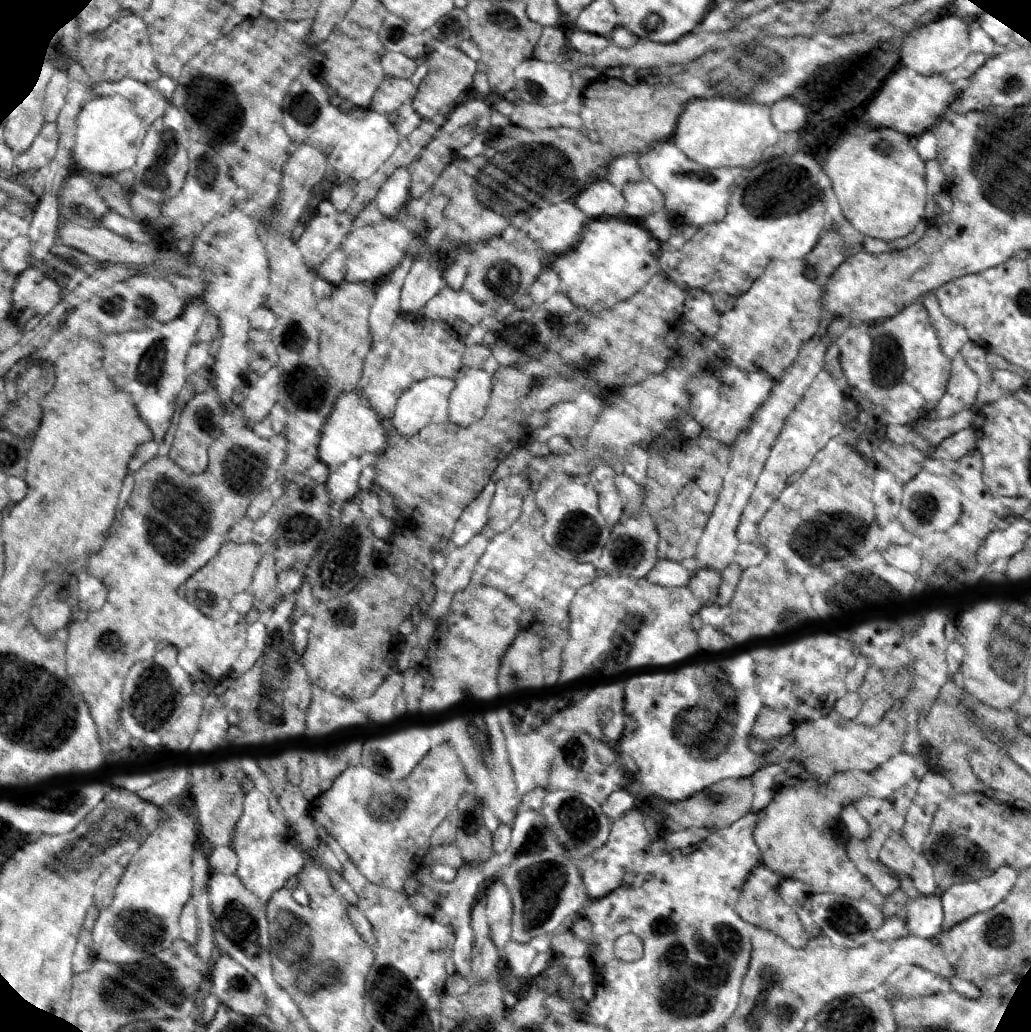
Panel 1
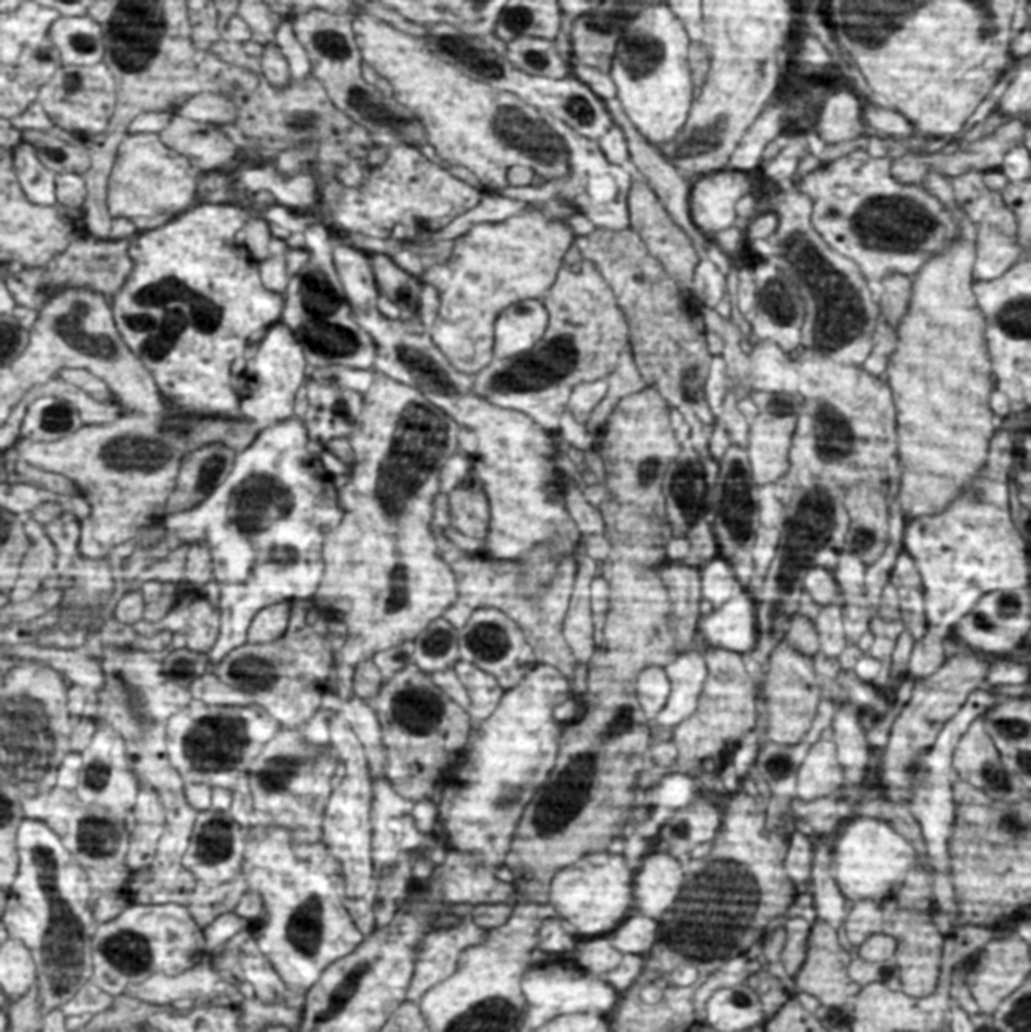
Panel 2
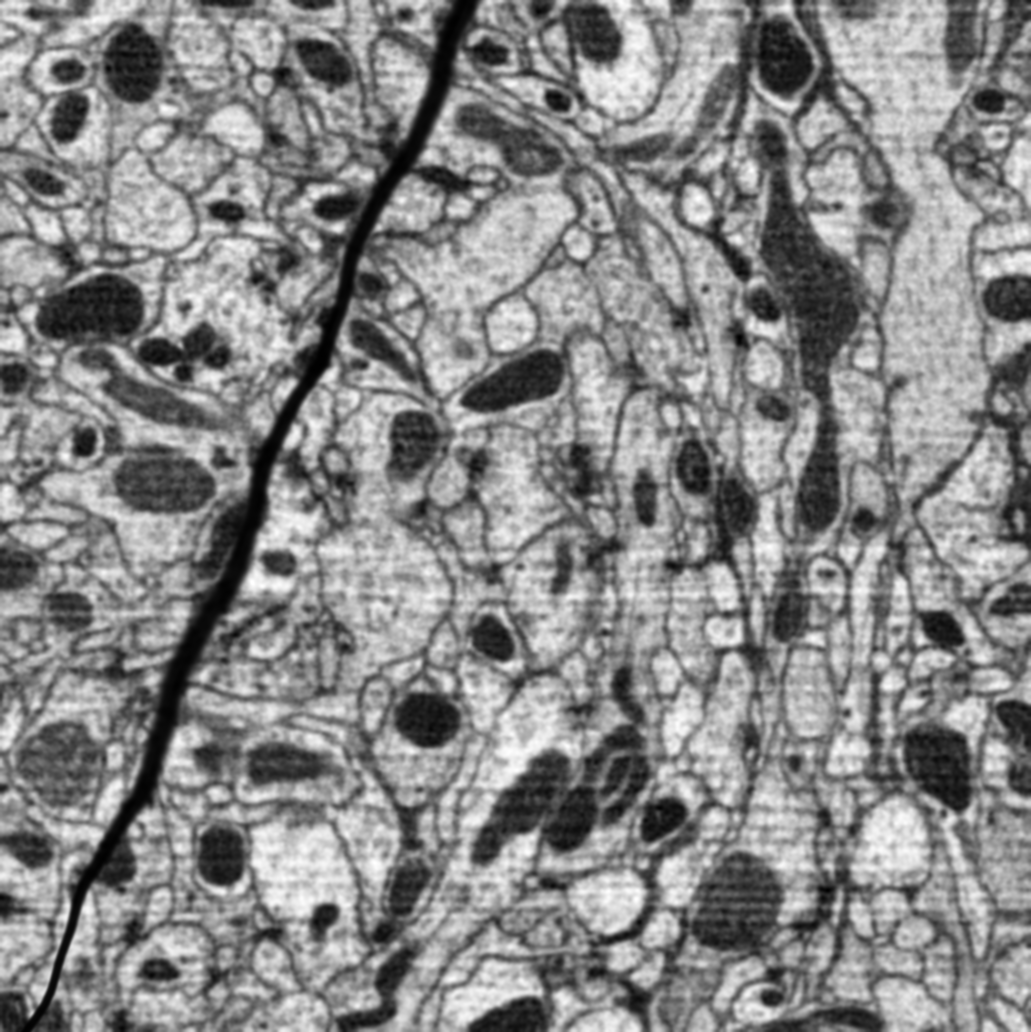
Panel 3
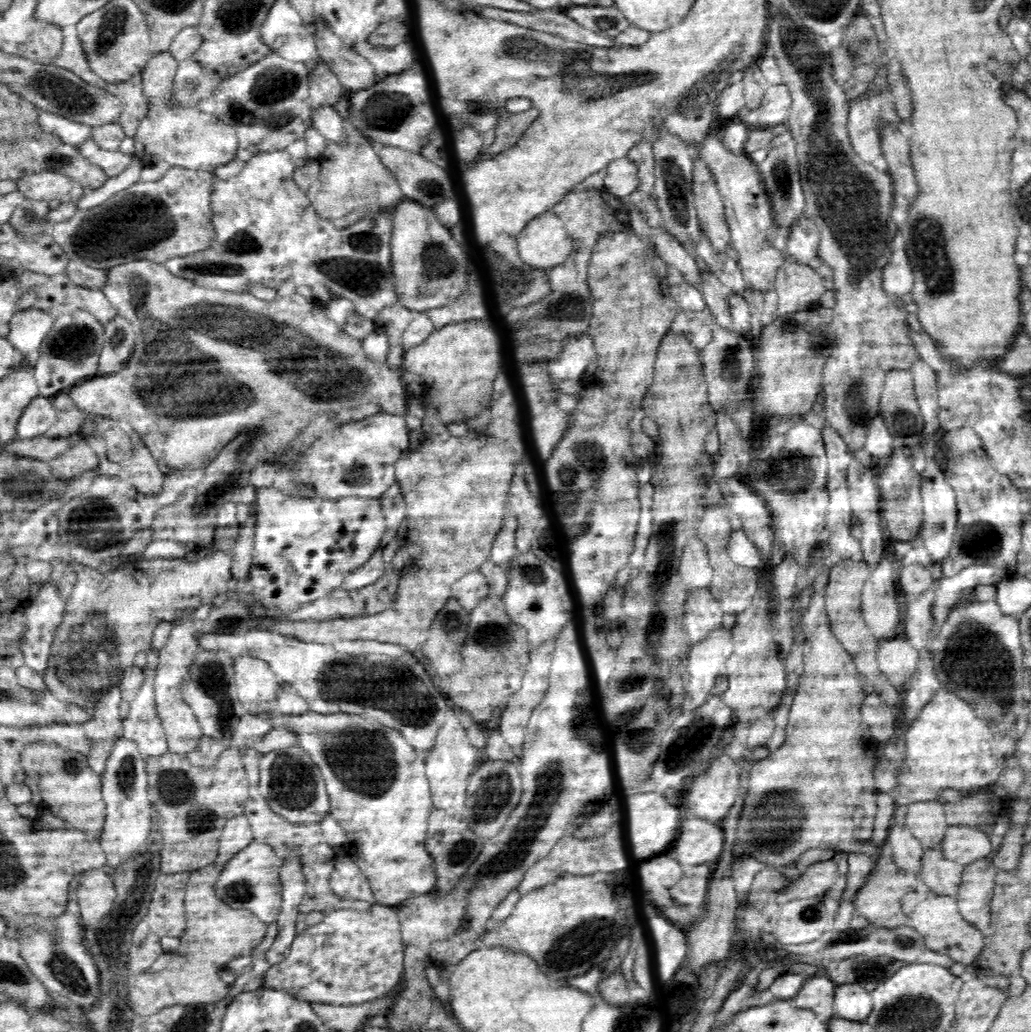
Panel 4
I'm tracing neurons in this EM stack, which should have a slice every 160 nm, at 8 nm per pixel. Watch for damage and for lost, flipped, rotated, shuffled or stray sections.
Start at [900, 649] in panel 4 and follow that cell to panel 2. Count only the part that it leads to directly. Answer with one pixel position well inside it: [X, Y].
[819, 776]

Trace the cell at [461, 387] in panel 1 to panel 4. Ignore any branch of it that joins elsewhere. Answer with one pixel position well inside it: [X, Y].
[696, 568]

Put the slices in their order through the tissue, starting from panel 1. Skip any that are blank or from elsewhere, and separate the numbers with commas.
1, 2, 3, 4

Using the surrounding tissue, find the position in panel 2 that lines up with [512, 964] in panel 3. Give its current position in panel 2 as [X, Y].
[492, 956]

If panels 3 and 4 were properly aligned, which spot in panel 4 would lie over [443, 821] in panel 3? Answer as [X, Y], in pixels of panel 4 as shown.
[515, 741]

